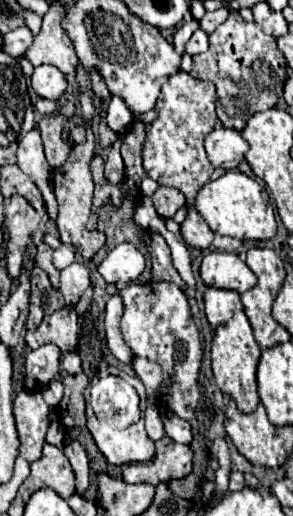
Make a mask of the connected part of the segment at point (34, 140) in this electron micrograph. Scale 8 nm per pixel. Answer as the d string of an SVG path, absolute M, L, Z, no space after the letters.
M34 128L30 130L18 146L18 166L22 168L22 172L26 172L30 176L32 182L36 182L36 186L40 188L48 214L50 218L56 218L56 198L52 192L52 166L48 164L46 156L44 156L44 148L42 148L42 138L40 138L40 130Z

